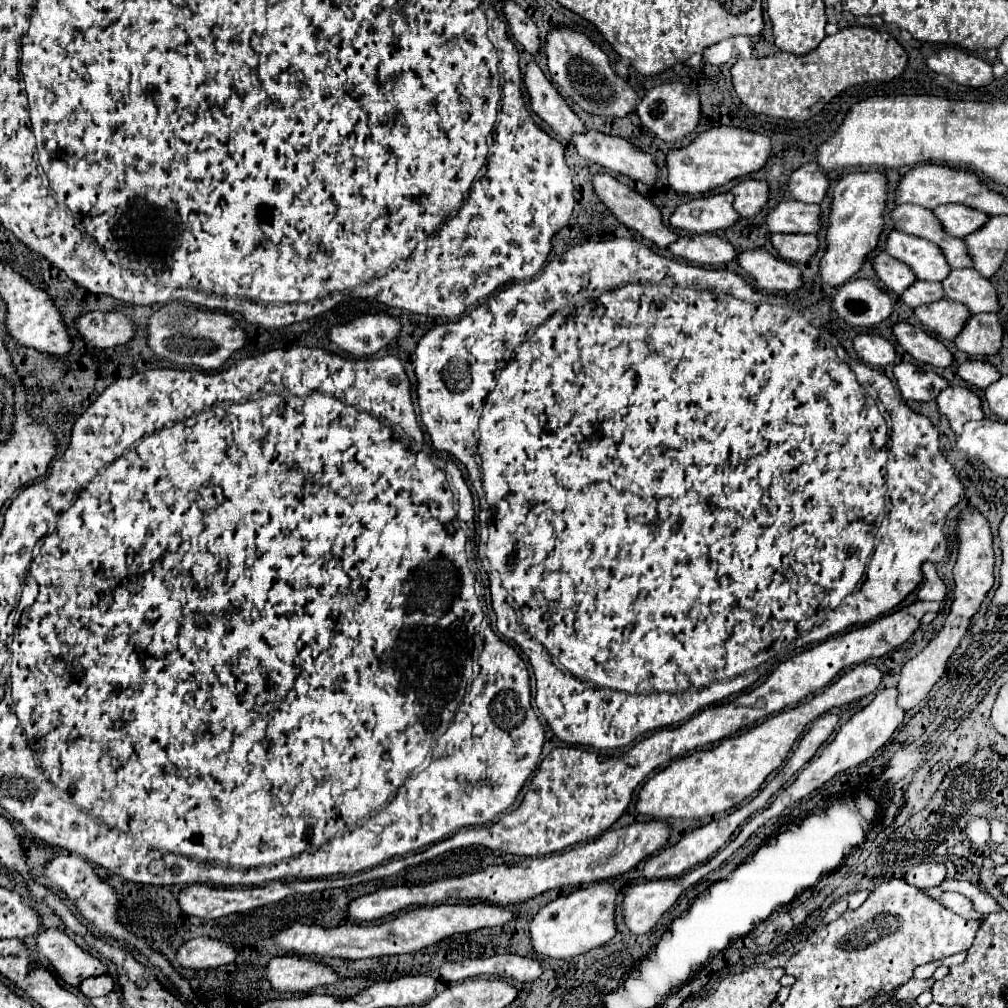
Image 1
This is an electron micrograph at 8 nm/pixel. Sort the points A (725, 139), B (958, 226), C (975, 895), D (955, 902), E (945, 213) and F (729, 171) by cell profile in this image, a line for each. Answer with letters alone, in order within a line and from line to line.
A F
B E
C
D

